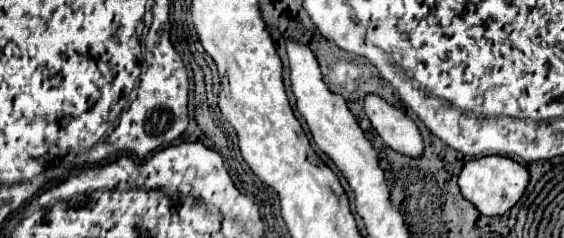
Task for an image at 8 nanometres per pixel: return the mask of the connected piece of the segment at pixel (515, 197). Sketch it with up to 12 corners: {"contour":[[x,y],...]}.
{"contour":[[483,156],[459,176],[463,196],[485,216],[507,214],[529,172],[507,156]]}

